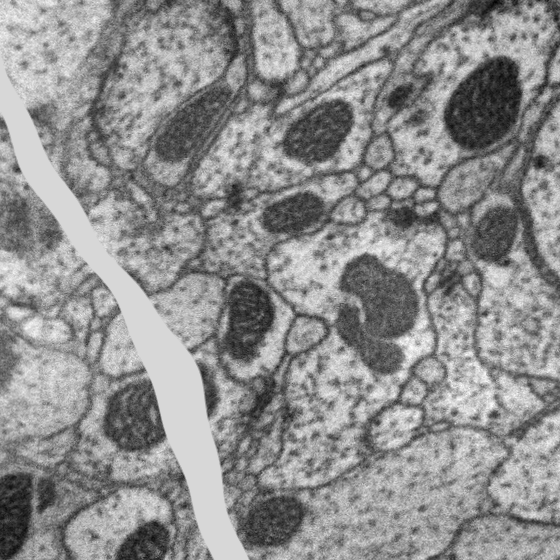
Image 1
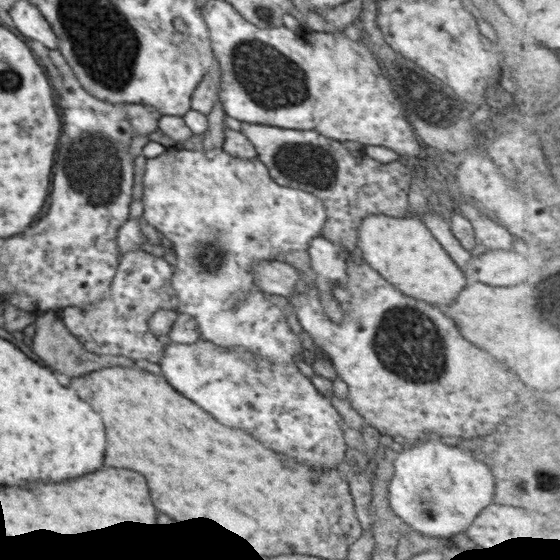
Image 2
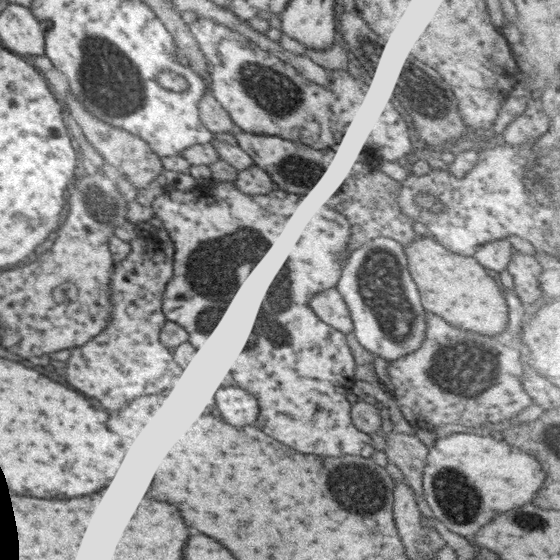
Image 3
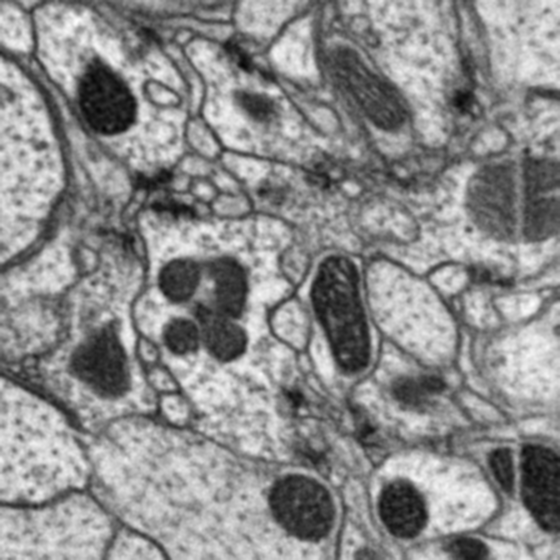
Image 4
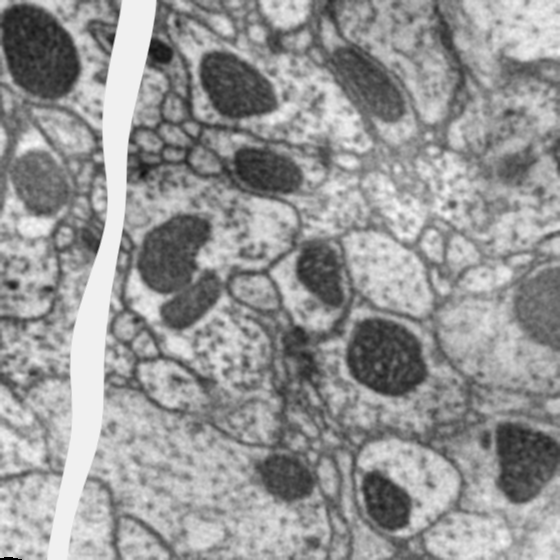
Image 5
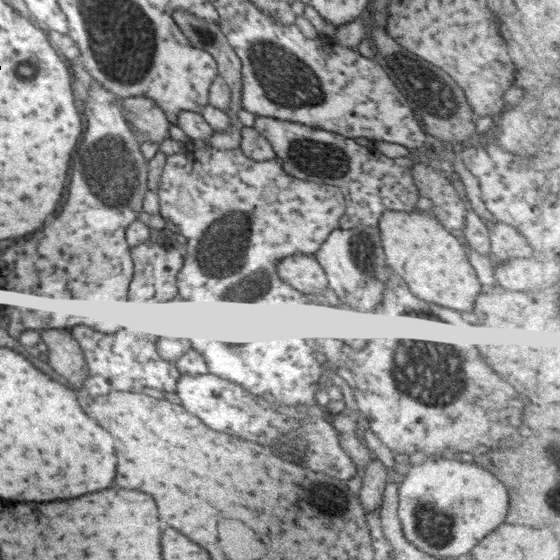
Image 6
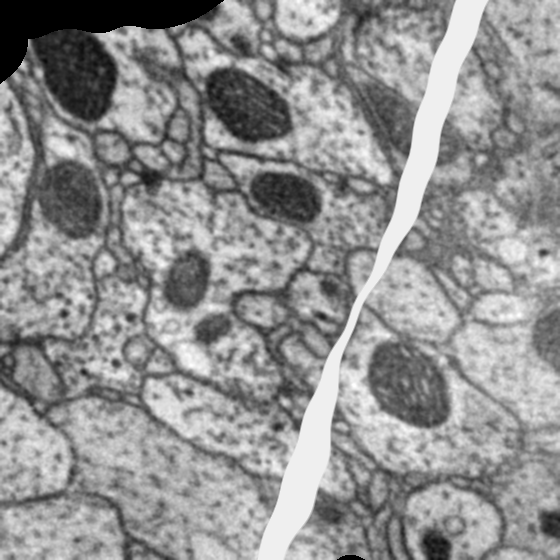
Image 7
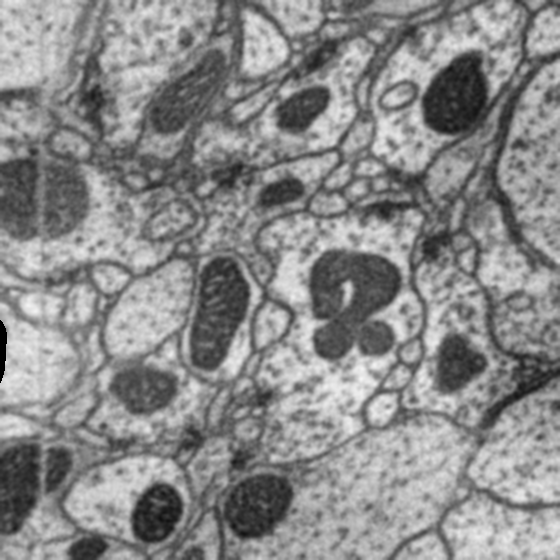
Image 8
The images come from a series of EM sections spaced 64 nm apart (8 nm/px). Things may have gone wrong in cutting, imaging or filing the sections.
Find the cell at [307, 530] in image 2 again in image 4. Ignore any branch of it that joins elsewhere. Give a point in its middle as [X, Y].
[271, 528]

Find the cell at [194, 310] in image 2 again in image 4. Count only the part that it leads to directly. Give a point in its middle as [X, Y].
[207, 294]

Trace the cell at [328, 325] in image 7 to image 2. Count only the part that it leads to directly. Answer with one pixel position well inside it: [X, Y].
[328, 260]

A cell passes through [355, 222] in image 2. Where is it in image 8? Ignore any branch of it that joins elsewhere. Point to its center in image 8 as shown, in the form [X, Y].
[239, 210]

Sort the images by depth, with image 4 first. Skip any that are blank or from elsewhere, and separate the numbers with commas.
4, 8, 3, 1, 5, 6, 7, 2

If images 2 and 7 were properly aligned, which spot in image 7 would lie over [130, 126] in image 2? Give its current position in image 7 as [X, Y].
[105, 153]

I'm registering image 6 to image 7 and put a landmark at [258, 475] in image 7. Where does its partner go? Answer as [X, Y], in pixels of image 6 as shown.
[291, 470]

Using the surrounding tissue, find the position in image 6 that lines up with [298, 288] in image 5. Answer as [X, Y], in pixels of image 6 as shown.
[345, 274]

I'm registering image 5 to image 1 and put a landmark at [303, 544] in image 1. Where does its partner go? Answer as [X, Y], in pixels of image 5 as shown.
[258, 499]

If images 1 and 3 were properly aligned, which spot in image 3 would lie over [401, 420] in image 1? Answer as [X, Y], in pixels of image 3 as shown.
[234, 399]

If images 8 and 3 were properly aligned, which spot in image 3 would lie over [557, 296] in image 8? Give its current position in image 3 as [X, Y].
[26, 290]

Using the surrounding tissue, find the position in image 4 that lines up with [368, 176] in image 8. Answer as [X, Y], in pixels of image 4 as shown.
[191, 176]

